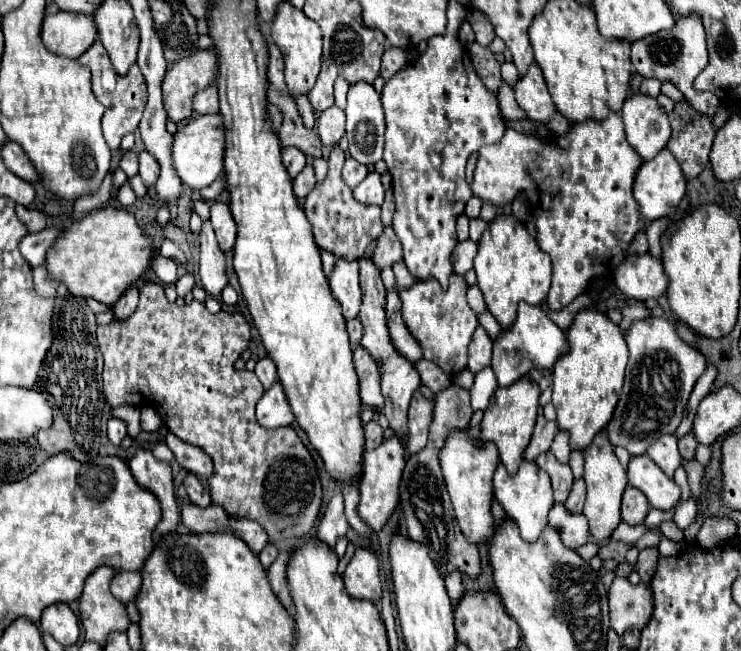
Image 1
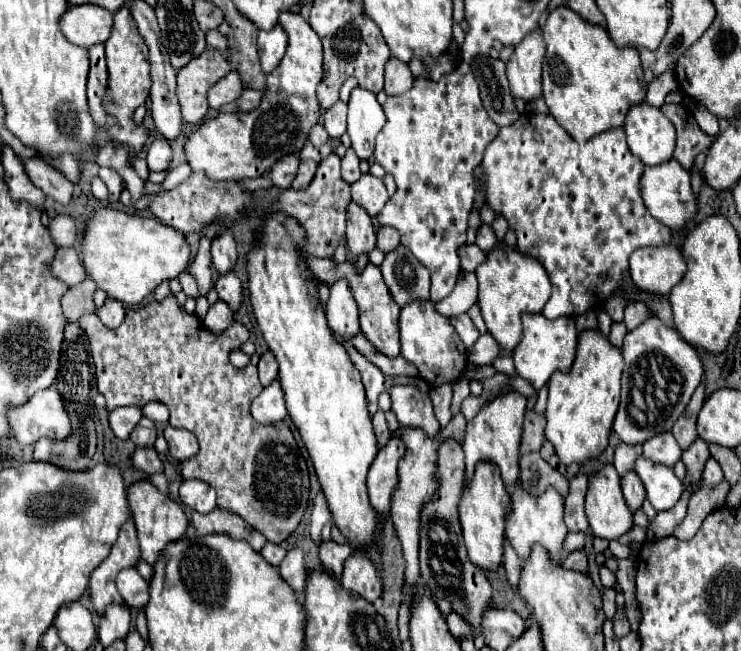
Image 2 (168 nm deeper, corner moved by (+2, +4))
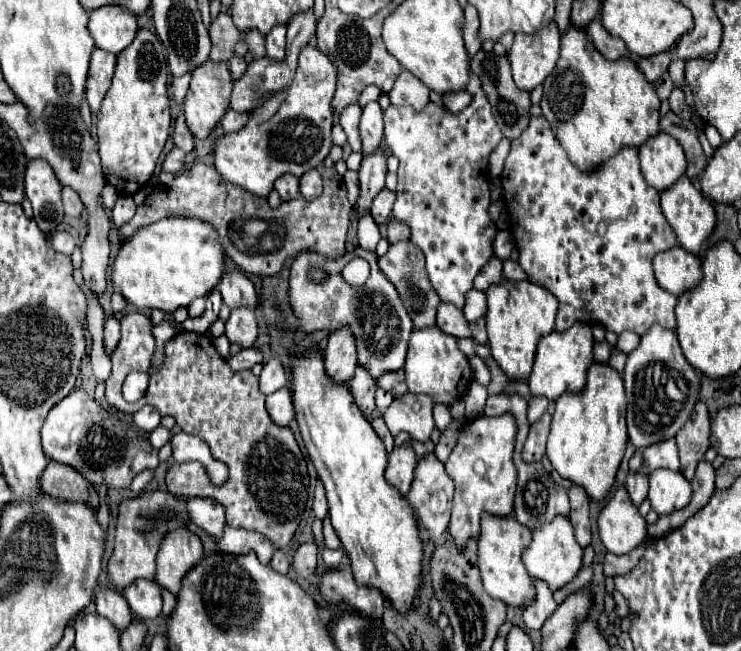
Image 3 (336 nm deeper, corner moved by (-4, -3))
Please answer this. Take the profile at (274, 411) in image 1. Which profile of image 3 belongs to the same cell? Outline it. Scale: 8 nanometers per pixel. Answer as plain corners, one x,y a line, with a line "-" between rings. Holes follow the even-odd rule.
287,387
267,397
267,413
273,419
273,423
289,425
289,421
295,417
295,411
293,411
293,401
291,401
291,391

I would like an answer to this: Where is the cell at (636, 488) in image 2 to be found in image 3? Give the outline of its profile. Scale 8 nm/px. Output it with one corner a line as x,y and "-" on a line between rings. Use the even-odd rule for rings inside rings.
643,471
637,473
629,473
627,475
627,483
625,483
631,501
639,507
645,499
647,499
647,475

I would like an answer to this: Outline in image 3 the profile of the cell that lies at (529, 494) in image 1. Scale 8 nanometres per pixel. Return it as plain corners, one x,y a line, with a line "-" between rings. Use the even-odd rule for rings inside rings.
557,515
553,521
541,525
539,529
533,529
533,539
529,547
525,547
523,551
523,563
529,575
543,579
551,587
551,591
561,589
577,575
577,571
581,569
581,559
583,559
583,549
575,539
569,517
565,515

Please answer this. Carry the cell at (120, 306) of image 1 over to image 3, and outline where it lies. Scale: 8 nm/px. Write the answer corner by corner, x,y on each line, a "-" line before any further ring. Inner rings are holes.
115,315
105,319
105,353
109,355
111,349
115,349
115,345
121,339
121,323

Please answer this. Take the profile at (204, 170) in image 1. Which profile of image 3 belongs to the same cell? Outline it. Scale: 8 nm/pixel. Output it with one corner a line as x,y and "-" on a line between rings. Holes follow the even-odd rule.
311,43
305,45
299,53
297,71
295,71
291,85
279,93
273,93
261,107
257,107
251,113
251,117
243,129
233,131
233,133
225,133
225,135
215,139
213,165
217,169
217,173
233,185
245,187
247,191
253,191
255,195
267,197
279,175
293,173
293,175
301,177
305,171
319,167
331,149
331,127
333,127
331,99
335,93
335,81
337,81
337,71
331,65
331,61
327,59
327,55
323,55

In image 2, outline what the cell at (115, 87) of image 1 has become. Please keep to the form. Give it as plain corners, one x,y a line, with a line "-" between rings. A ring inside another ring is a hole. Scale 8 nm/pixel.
95,44
89,48
91,70
87,80
87,102
97,128
107,126
107,114
103,110
103,94
107,90
107,66
105,66
105,46

